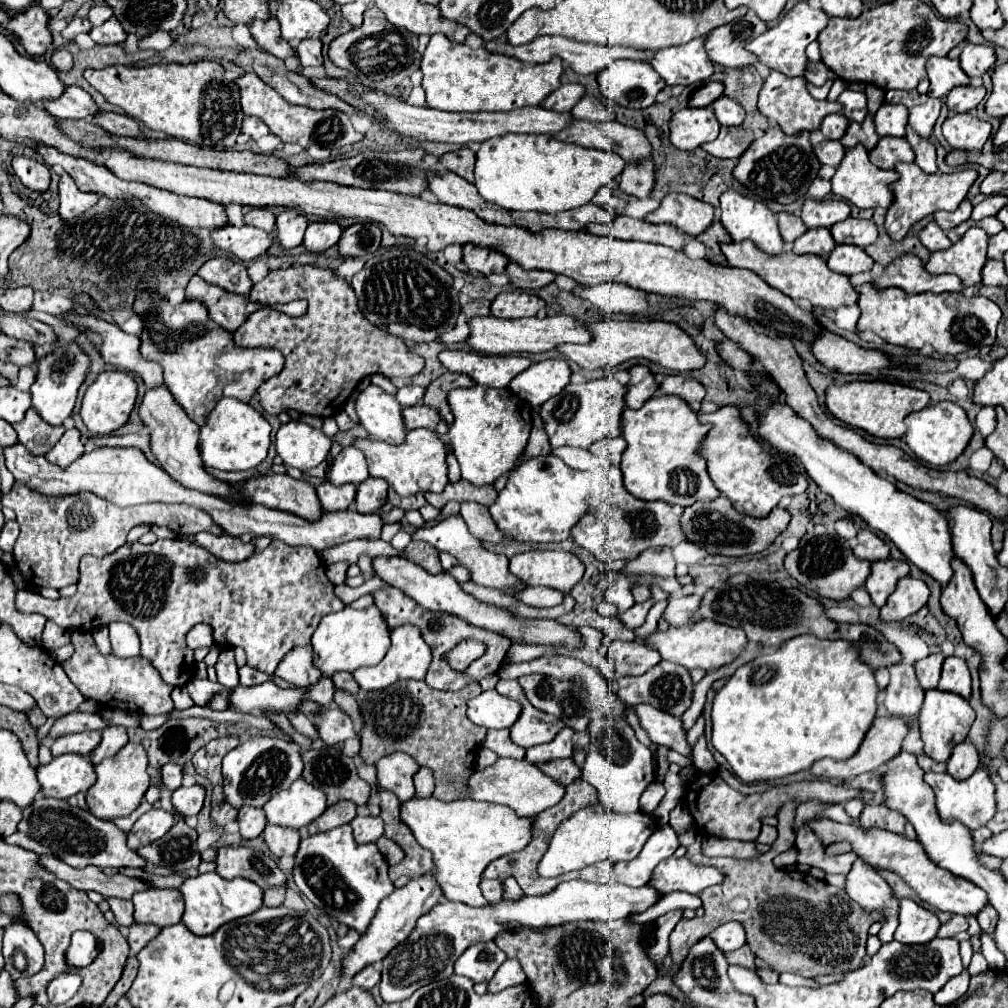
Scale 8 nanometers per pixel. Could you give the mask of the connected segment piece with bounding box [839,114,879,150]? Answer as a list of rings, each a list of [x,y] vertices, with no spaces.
[[[869,114],[865,118],[863,124],[857,124],[857,122],[851,122],[845,136],[839,140],[845,148],[853,148],[857,144],[863,144],[867,150],[873,150],[875,144],[879,142],[879,134],[875,132],[875,124],[873,124],[873,116]]]

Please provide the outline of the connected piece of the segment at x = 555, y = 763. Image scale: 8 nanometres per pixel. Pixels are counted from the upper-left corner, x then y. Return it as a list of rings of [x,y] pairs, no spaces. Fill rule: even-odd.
[[[571,758],[551,760],[551,762],[547,762],[547,764],[541,764],[539,768],[541,768],[547,776],[551,776],[553,780],[557,780],[557,782],[563,784],[563,786],[569,786],[571,782],[579,780],[579,776],[581,776],[579,766],[577,766]]]

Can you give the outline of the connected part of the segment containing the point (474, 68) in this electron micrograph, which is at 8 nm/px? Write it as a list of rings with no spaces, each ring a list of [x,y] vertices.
[[[433,34],[421,60],[423,72],[423,90],[427,94],[427,106],[437,110],[451,110],[451,112],[507,112],[521,106],[535,106],[543,98],[547,98],[555,88],[559,88],[559,78],[563,72],[563,62],[555,56],[551,62],[545,64],[527,64],[517,58],[505,54],[487,52],[483,46],[471,48],[467,44],[457,44],[447,40],[443,34]]]

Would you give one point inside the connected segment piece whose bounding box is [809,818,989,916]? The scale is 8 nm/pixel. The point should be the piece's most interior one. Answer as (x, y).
(882, 849)

